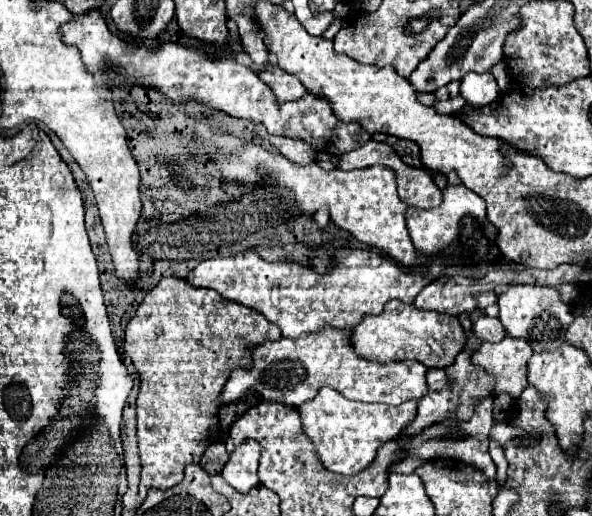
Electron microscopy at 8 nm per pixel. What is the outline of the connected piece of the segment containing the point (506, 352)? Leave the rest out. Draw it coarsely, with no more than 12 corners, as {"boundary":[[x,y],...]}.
{"boundary":[[526,340],[480,344],[472,362],[494,376],[494,396],[528,386]]}

